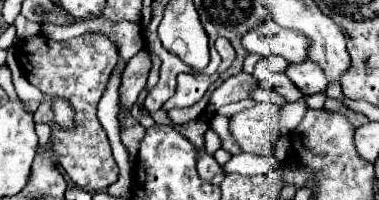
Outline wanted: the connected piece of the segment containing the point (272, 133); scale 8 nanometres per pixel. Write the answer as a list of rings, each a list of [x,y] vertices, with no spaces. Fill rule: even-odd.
[[[255,104],[229,118],[229,132],[241,152],[273,156],[273,142],[279,138],[279,112],[275,104]]]

